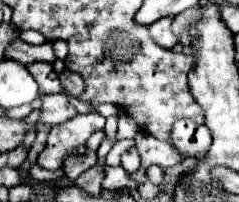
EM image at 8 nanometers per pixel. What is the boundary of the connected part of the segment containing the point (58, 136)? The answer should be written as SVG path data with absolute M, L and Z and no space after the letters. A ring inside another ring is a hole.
M95 109L85 115L75 115L69 119L69 123L61 123L57 127L51 127L47 147L39 155L39 165L55 171L63 165L63 159L71 149L75 149L81 143L87 143L87 139L97 131L105 127L105 117L101 117Z

